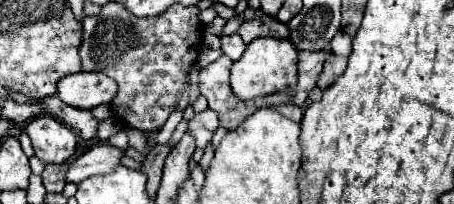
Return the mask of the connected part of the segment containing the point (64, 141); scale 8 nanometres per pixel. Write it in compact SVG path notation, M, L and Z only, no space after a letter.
M49 114L31 118L25 126L25 132L33 142L35 156L41 158L45 164L67 162L75 154L77 134Z

